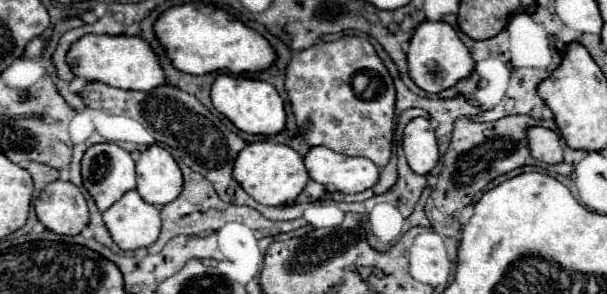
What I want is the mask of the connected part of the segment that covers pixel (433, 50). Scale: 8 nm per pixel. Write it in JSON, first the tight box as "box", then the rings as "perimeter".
{"box":[408,21,474,93],"perimeter":[[[424,21],[416,27],[408,47],[408,73],[410,79],[426,93],[440,93],[452,87],[458,79],[468,77],[474,71],[470,51],[460,41],[458,33],[444,21]]]}

